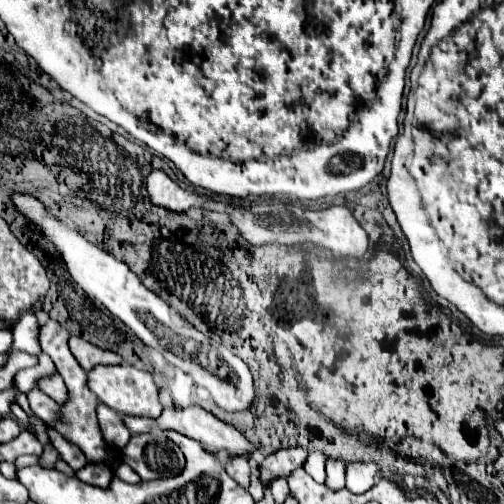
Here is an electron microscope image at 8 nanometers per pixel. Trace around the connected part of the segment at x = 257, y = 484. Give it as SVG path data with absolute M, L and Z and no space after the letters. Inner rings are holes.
M254 470L251 474L251 482L248 487L248 491L256 502L263 498L263 485L259 479L258 470Z

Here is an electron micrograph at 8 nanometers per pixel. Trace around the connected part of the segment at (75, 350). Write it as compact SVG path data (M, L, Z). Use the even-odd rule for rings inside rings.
M70 337L70 349L72 349L72 355L78 359L78 363L90 371L94 365L120 365L122 363L122 357L114 351L106 351L106 349L100 349L80 337Z

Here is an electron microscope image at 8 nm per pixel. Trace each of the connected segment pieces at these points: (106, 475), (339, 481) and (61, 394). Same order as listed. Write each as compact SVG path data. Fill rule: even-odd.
M88 463L87 466L76 472L76 476L81 481L84 481L86 483L96 485L102 488L107 488L110 484L110 480L112 479L112 474L114 474L114 472L108 467L100 466L105 466L105 464Z
M328 459L326 463L326 473L328 473L328 479L326 479L326 485L330 489L342 489L344 487L344 481L346 481L346 463L342 459Z
M52 373L50 377L44 377L42 381L38 381L38 389L44 391L48 397L52 397L56 403L66 401L66 387L58 373Z

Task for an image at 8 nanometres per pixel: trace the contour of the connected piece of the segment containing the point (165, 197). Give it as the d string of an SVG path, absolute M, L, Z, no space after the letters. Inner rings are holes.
M156 169L148 175L148 193L154 205L166 207L170 211L184 211L184 207L198 207L198 205L192 205L194 193L174 183L162 169Z

